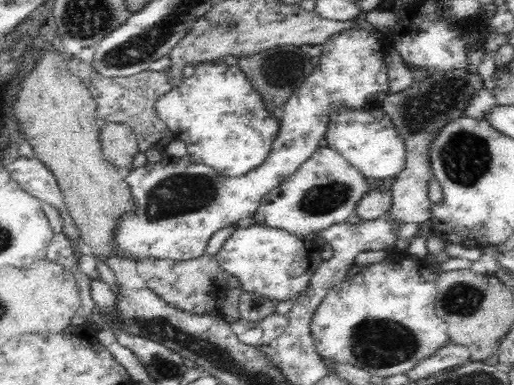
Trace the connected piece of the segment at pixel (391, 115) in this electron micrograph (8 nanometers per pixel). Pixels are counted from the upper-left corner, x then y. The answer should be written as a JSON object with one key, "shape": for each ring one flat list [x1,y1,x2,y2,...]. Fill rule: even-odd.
{"shape":[[467,66,444,70,431,68,420,80,395,95,387,95,378,104,403,138,407,149,405,169,395,178,391,189,393,205,387,215,393,220,417,224,431,219,434,205,429,197,429,181,434,176,430,155,432,143,445,125,466,116,465,109,469,107,471,97,481,89,484,89,483,77,478,69]]}

